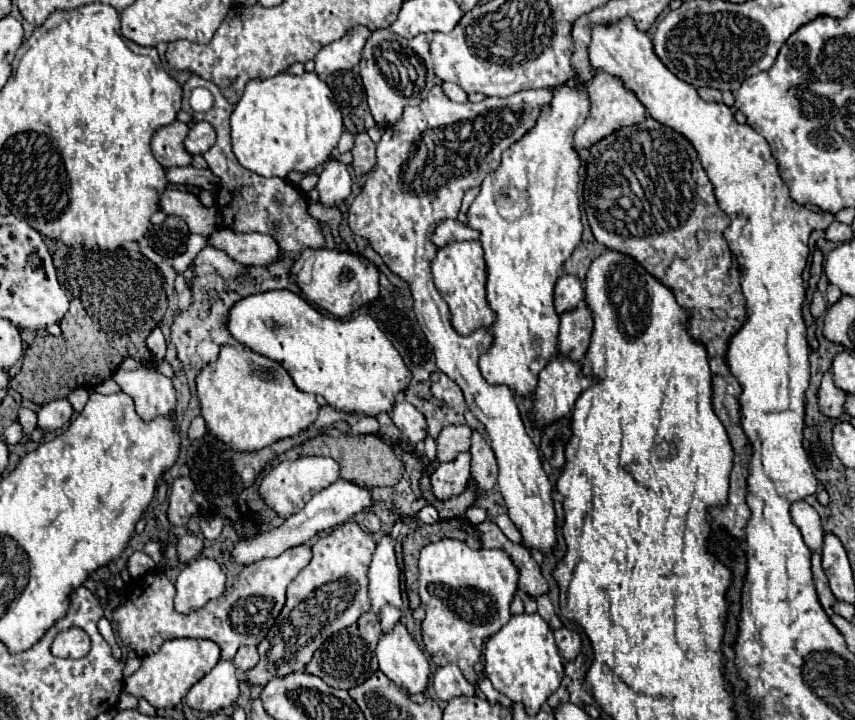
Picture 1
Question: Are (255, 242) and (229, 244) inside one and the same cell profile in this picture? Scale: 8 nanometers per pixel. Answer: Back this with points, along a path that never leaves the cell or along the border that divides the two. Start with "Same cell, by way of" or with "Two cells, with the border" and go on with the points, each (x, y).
Same cell, by way of (241, 245)

